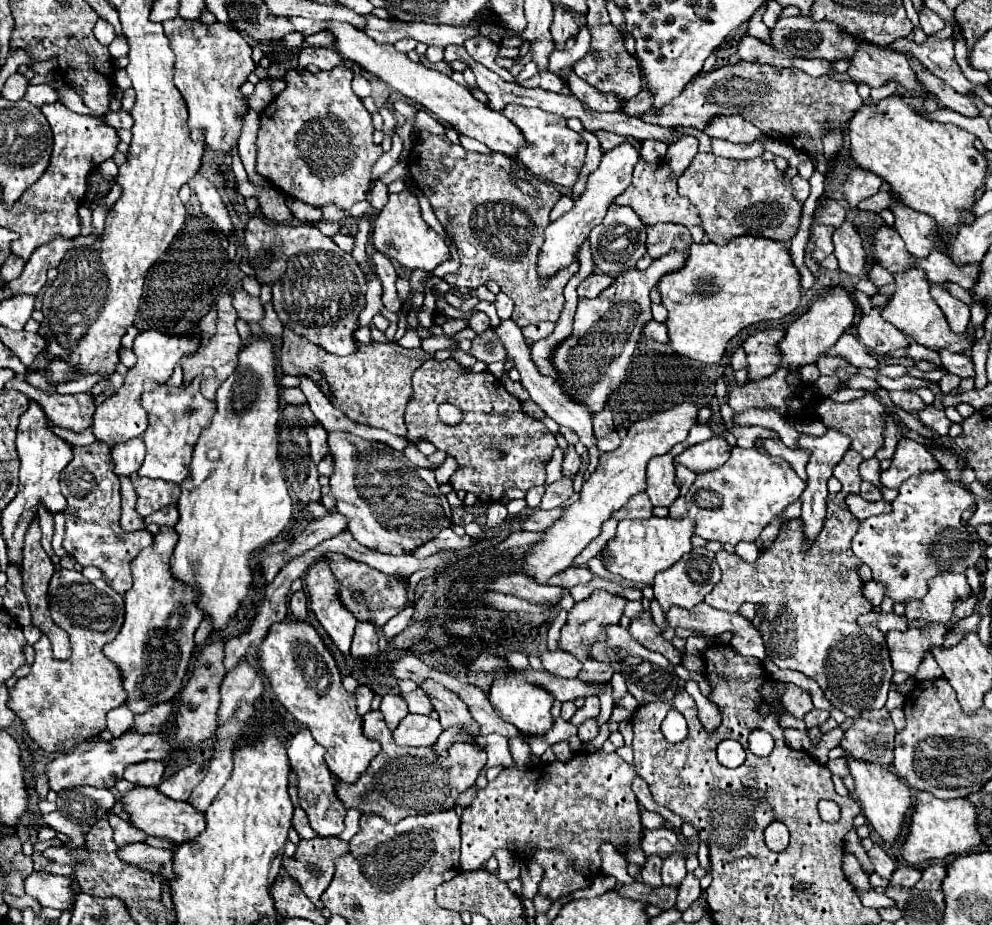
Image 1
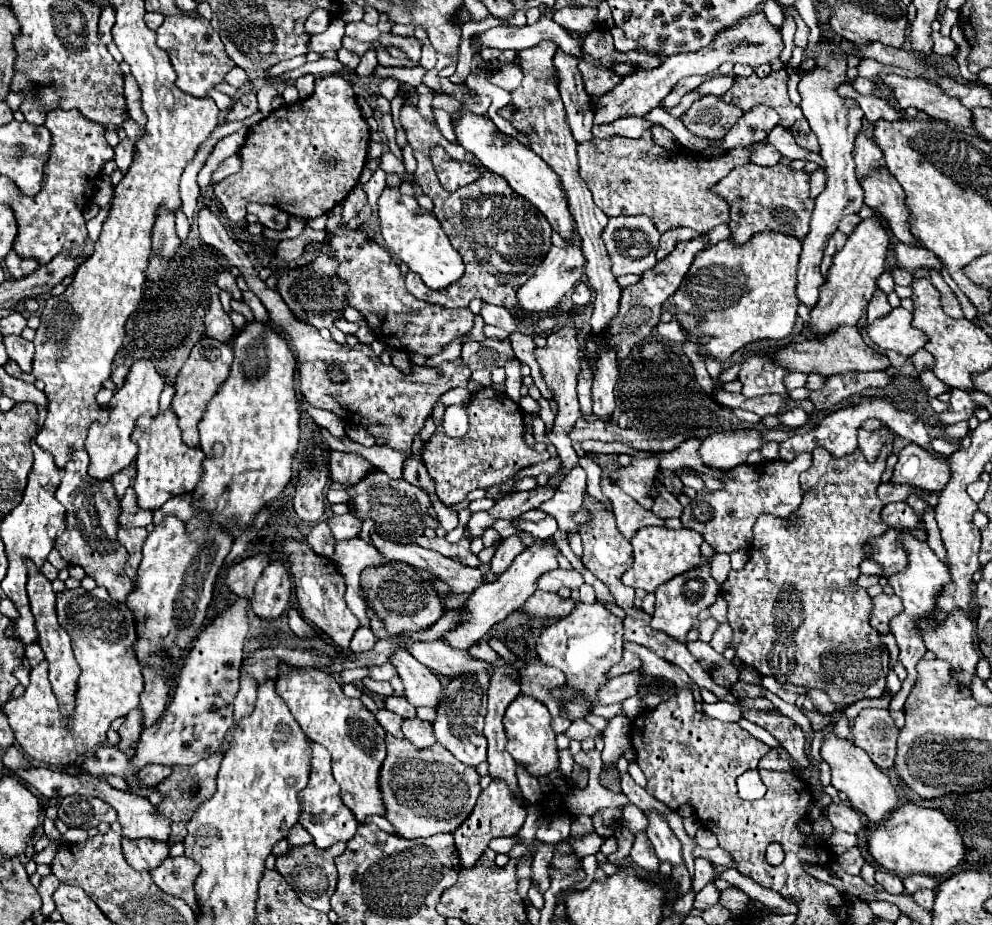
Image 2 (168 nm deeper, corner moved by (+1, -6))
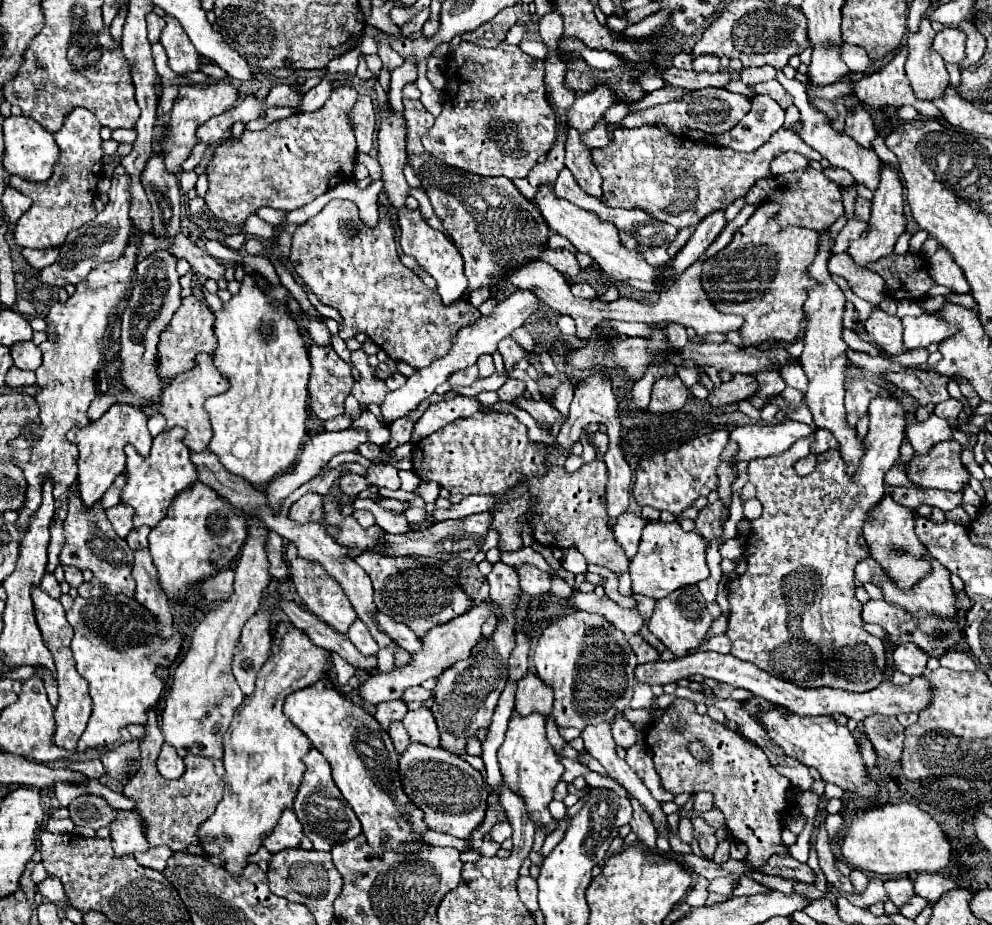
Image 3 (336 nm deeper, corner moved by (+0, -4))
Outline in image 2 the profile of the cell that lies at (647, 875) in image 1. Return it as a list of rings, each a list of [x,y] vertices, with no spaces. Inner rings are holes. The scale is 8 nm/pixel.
[[[645,833],[635,835],[635,843],[631,847],[629,859],[635,865],[639,865],[641,869],[645,869],[647,873],[657,873],[659,871],[659,859],[657,859],[657,855],[653,855],[653,847],[651,847]]]

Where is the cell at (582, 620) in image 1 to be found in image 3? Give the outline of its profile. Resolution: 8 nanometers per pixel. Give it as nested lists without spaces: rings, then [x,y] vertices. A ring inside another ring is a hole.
[[[574,611],[546,627],[534,651],[534,665],[538,677],[554,691],[552,717],[558,727],[584,729],[630,707],[638,659],[626,645],[624,633],[618,633],[602,615]]]

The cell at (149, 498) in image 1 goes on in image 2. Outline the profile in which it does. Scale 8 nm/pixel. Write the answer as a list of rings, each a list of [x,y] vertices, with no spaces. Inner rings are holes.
[[[129,487],[129,491],[121,499],[119,525],[123,525],[123,527],[147,527],[151,523],[153,523],[153,511],[139,507],[135,489]]]

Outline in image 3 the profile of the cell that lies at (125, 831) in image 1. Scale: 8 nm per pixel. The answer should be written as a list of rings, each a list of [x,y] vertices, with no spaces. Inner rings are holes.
[[[162,845],[162,847],[152,847],[152,849],[144,851],[144,853],[134,855],[134,857],[144,867],[150,867],[150,869],[156,869],[156,871],[164,871],[166,861],[168,861],[170,855],[172,855],[172,851],[166,845]]]

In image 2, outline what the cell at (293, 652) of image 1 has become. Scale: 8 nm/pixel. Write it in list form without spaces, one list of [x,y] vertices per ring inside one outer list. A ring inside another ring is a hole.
[[[281,663],[277,669],[279,677],[275,681],[275,691],[287,703],[303,733],[331,753],[333,777],[341,787],[343,803],[359,821],[367,815],[385,815],[385,805],[377,785],[379,769],[387,755],[385,731],[373,713],[367,711],[361,699],[349,699],[341,685],[335,683],[335,677],[323,667],[291,667],[289,663]]]

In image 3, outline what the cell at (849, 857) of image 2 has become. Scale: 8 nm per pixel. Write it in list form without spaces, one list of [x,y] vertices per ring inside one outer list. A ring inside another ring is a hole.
[[[852,871],[850,881],[852,881],[852,885],[854,885],[854,895],[864,893],[864,889],[868,887],[868,875],[862,873],[862,871]]]

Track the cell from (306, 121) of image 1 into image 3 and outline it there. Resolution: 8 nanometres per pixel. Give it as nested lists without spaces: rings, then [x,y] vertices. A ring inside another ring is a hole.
[[[336,87],[330,99],[314,113],[298,113],[288,119],[270,123],[262,131],[244,131],[240,137],[230,135],[214,151],[206,165],[208,173],[208,193],[204,197],[212,215],[228,225],[242,227],[248,215],[256,213],[260,207],[272,207],[282,211],[294,211],[314,201],[318,195],[330,191],[344,179],[352,179],[354,159],[356,159],[356,139],[348,121],[348,113],[356,103],[358,93],[352,87]]]

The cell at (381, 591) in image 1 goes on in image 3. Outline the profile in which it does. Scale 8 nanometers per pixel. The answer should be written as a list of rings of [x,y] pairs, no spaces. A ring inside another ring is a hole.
[[[364,551],[356,557],[356,563],[372,579],[376,607],[394,621],[408,625],[418,637],[436,625],[464,615],[466,609],[472,607],[472,599],[462,591],[456,579],[448,577],[434,565],[418,561],[416,557],[384,557],[372,551]]]

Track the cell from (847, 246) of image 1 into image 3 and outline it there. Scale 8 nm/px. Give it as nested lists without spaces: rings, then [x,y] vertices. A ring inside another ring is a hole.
[[[874,307],[870,319],[866,321],[866,331],[870,339],[890,357],[908,351],[902,343],[902,321],[898,317],[890,317],[880,307]]]

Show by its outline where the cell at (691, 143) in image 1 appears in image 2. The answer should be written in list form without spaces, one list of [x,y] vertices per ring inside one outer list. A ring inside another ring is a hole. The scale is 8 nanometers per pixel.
[[[707,95],[691,105],[683,123],[685,127],[707,141],[721,141],[727,131],[741,119],[739,107],[723,103],[715,95]]]

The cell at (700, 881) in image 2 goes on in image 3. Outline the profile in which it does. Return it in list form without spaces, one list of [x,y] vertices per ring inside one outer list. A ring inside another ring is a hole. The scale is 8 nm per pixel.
[[[702,835],[702,837],[698,839],[698,845],[700,845],[704,857],[706,857],[706,859],[712,859],[712,855],[714,855],[714,851],[716,851],[716,837],[714,837],[714,835]]]

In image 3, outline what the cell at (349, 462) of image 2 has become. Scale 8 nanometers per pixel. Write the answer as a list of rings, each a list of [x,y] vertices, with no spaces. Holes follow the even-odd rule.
[[[372,465],[368,469],[368,475],[366,479],[370,483],[374,483],[376,487],[384,487],[384,489],[400,489],[400,477],[398,477],[398,471],[390,465]]]

